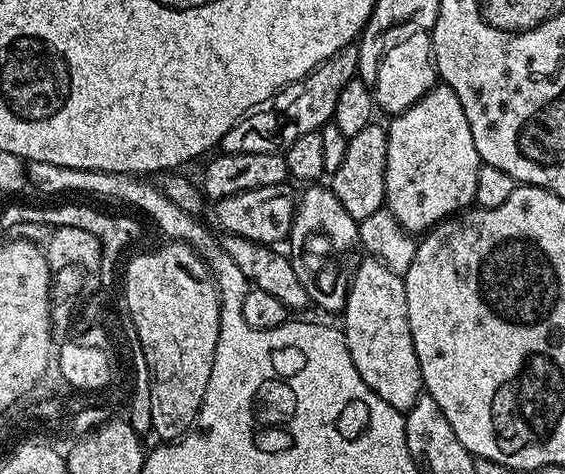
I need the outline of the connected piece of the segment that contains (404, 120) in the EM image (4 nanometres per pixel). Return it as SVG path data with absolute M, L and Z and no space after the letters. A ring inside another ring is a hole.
M436 85L390 121L385 165L386 210L391 211L407 231L426 233L447 216L470 208L475 203L481 160L477 145L473 145L473 133L469 133L469 121L465 121L465 109L461 109L461 101L457 101L457 93L446 85Z

